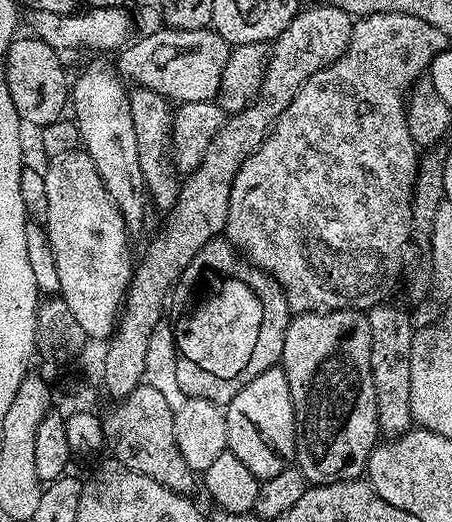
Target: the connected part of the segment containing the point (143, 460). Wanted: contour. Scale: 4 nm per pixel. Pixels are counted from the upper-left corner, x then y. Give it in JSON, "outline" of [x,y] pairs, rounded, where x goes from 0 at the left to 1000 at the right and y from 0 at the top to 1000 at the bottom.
{"outline":[[[327,734],[305,738],[303,745],[290,749],[279,761],[265,762],[257,770],[259,776],[241,793],[230,793],[228,812],[232,818],[232,843],[239,858],[250,858],[257,889],[277,891],[290,902],[308,902],[308,910],[325,910],[325,918],[343,918],[343,925],[361,925],[361,933],[369,933],[389,944],[412,948],[425,946],[427,935],[438,935],[440,921],[431,916],[431,900],[414,895],[414,883],[405,879],[405,872],[396,872],[392,851],[387,849],[387,833],[383,831],[383,793],[387,785],[374,778],[369,764],[361,764],[361,757],[352,757],[352,749],[343,749],[343,741],[334,741]]]}

